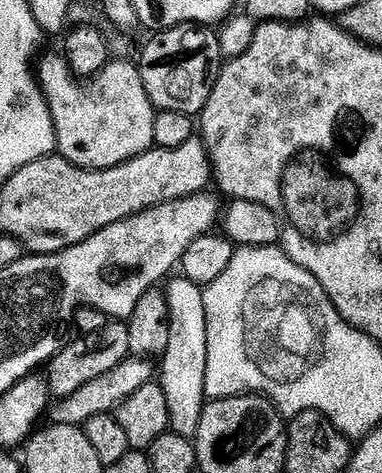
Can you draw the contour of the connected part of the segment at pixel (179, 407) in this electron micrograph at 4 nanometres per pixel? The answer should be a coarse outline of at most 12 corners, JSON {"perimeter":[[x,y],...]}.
{"perimeter":[[195,282],[167,284],[159,360],[170,429],[193,438],[207,403],[207,314]]}

